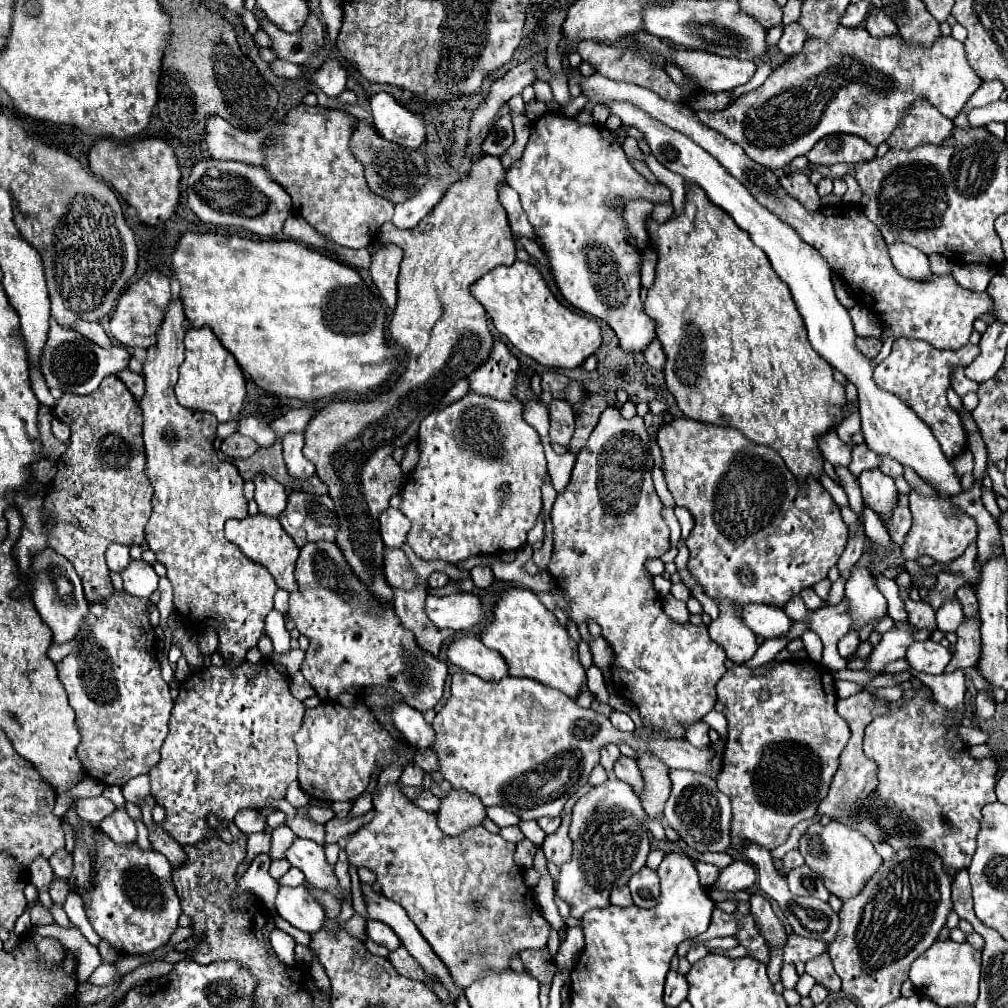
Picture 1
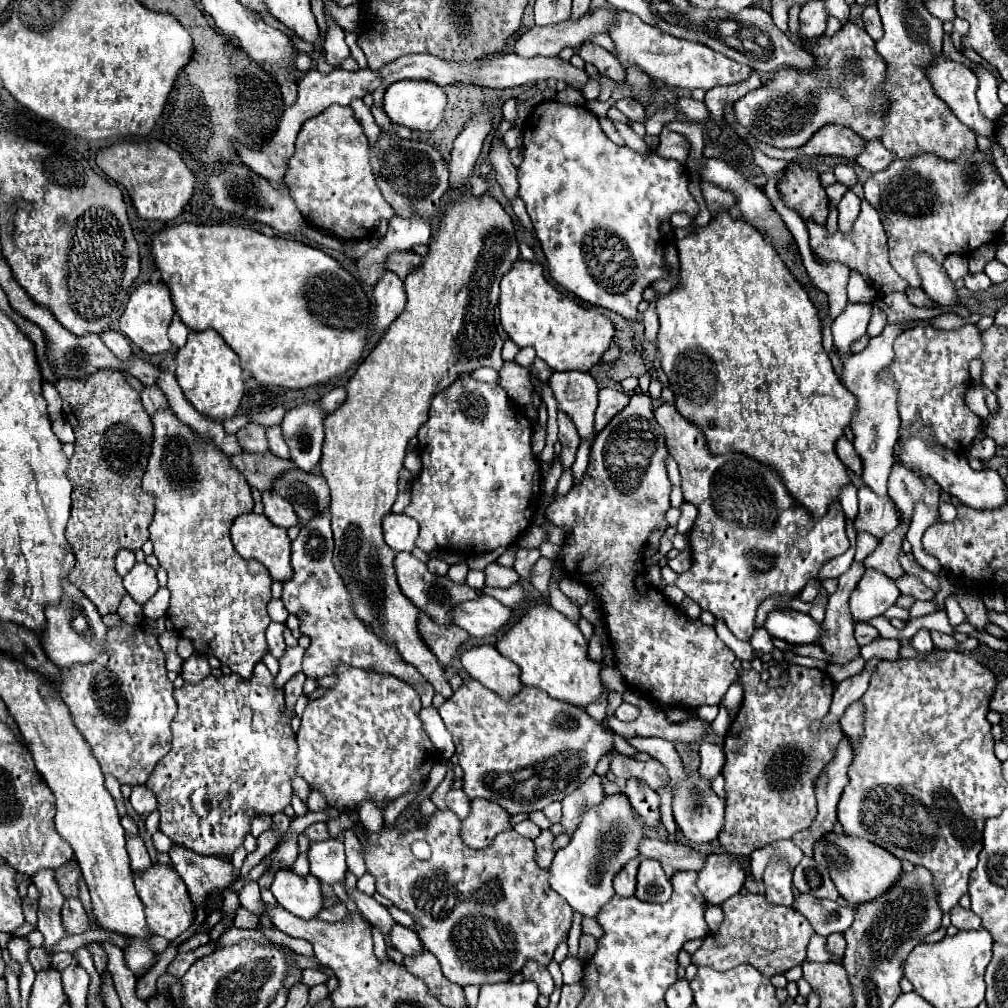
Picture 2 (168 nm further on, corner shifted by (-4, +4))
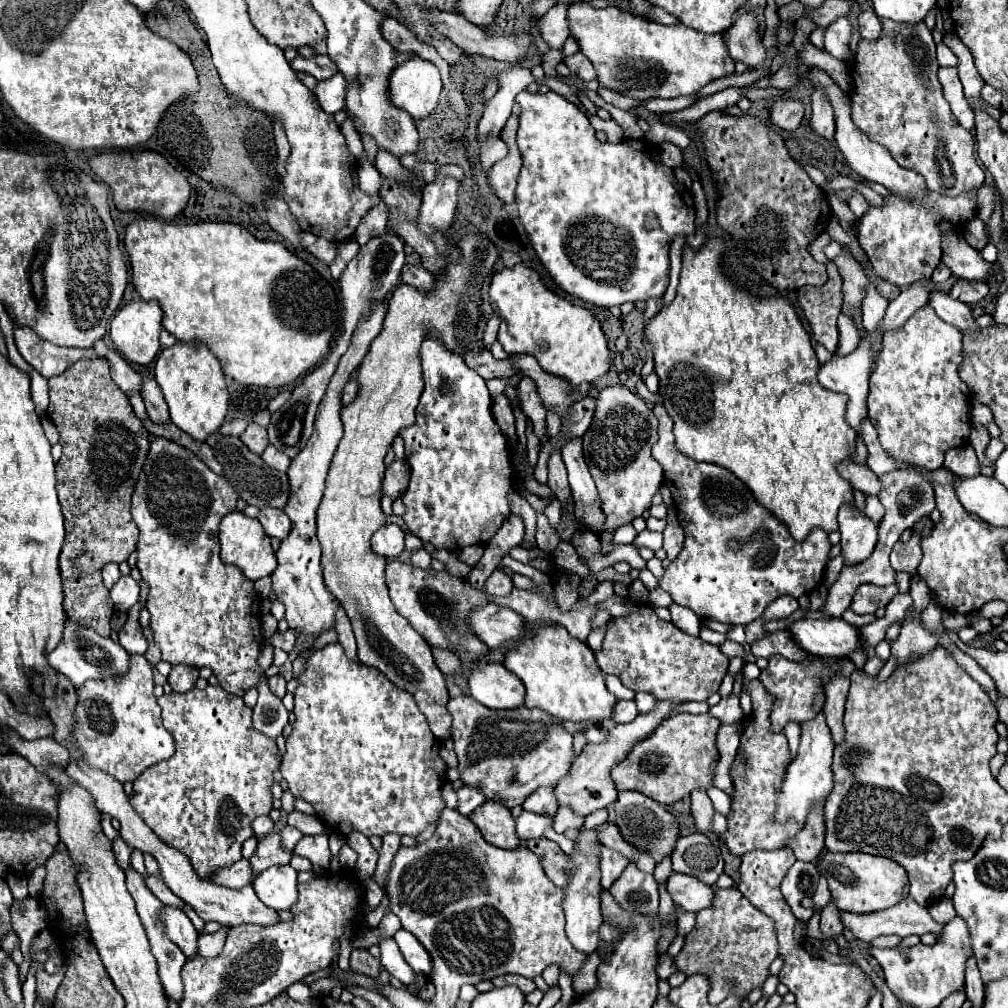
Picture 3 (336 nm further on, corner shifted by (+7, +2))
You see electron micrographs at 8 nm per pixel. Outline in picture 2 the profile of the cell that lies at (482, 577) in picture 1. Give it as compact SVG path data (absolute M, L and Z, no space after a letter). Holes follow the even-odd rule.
M497 562L489 564L485 570L485 584L495 586L495 588L509 588L515 582L519 582L519 574L513 568L505 568Z

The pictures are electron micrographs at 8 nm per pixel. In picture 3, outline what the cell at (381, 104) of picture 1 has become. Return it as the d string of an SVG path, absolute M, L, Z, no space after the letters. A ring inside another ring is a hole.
M420 56L398 66L390 76L390 100L406 110L414 120L430 116L442 92L440 70Z

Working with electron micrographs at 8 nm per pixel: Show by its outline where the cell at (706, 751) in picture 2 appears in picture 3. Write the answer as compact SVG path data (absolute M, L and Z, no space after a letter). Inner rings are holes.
M694 790L690 798L692 798L692 816L694 816L694 824L696 824L698 832L702 832L702 834L712 832L712 818L714 818L716 810L714 810L710 798L702 790Z

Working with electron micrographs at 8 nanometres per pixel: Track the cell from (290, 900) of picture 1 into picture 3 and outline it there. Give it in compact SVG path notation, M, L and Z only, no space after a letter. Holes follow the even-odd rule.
M270 866L260 872L254 880L254 890L258 898L272 910L290 910L298 896L298 882L292 866Z

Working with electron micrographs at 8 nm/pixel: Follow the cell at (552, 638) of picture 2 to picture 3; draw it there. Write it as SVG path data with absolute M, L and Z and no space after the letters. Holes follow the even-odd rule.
M540 626L528 640L518 642L514 650L506 654L504 666L514 672L526 686L526 706L540 708L558 720L594 722L602 724L612 718L612 710L618 702L604 684L604 674L596 664L594 652L570 636L562 626Z

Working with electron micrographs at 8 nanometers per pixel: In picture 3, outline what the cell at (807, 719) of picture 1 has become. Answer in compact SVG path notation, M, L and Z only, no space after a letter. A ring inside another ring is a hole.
M752 680L748 684L750 696L752 696L752 714L744 722L744 732L740 738L740 750L748 756L742 760L738 754L732 764L732 780L734 780L734 796L732 796L732 812L728 814L728 830L720 836L724 838L728 850L736 856L742 856L750 850L762 848L762 850L776 850L784 846L788 838L792 838L802 826L796 822L778 824L774 822L774 810L776 810L776 798L784 780L786 766L790 764L790 752L788 752L788 740L784 734L776 734L770 730L770 706L772 698L766 694L760 680Z

